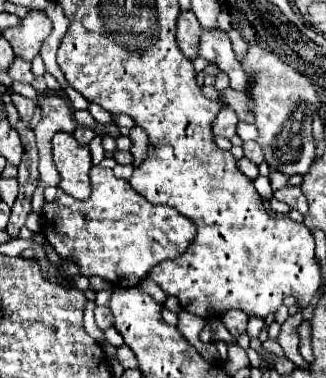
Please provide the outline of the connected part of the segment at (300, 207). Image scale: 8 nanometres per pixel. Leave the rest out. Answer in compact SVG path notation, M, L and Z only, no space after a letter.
M287 185L287 187L279 189L279 191L275 191L275 199L285 201L291 209L297 209L301 215L307 213L307 199L305 199L305 195L301 193L299 187L291 187L291 185Z

